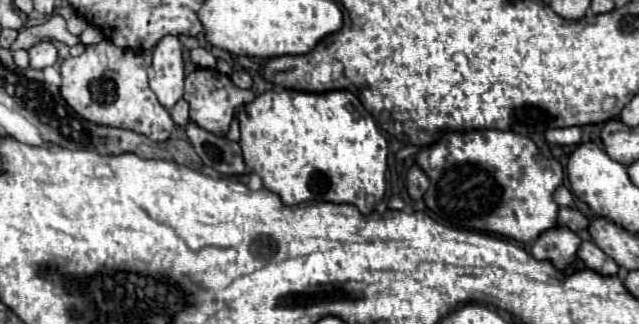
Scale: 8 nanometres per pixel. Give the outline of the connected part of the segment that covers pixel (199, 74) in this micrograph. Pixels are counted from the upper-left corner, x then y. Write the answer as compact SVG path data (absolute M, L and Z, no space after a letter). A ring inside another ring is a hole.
M194 69L186 77L184 99L190 103L190 121L214 135L226 135L236 111L254 101L254 97L254 91L244 91L236 87L228 75L222 75L216 69Z

